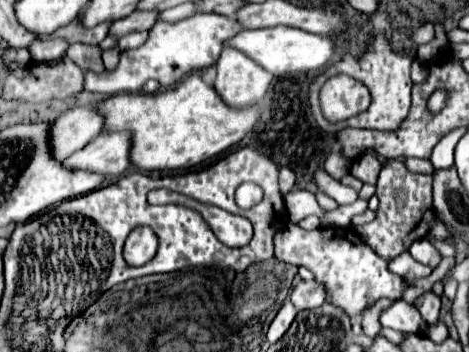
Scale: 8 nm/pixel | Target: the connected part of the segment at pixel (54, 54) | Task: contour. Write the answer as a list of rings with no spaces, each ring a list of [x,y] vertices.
[[[60,37],[46,39],[46,41],[36,39],[30,45],[30,55],[36,61],[46,61],[48,63],[48,61],[56,61],[58,57],[64,57],[66,55],[66,49],[68,49],[68,41],[66,39],[60,39]]]

